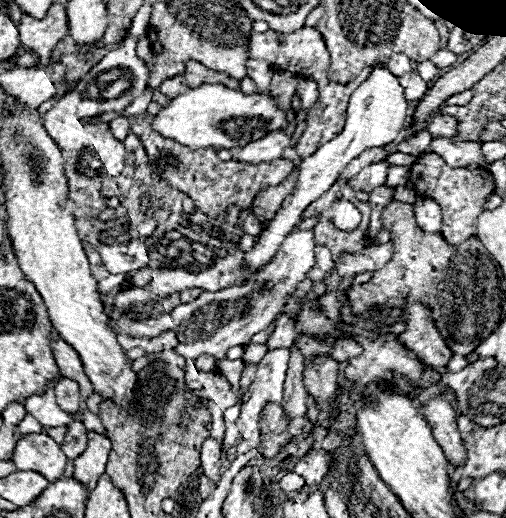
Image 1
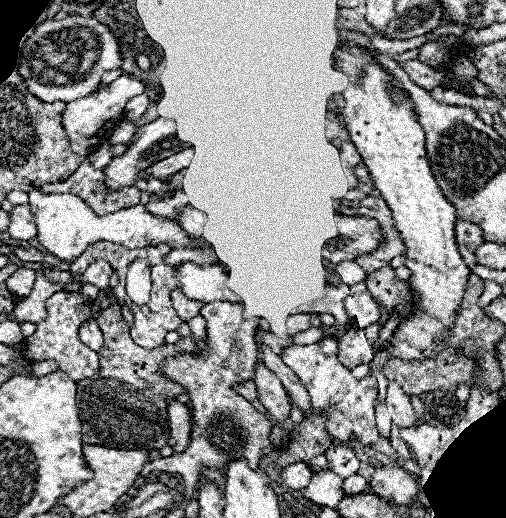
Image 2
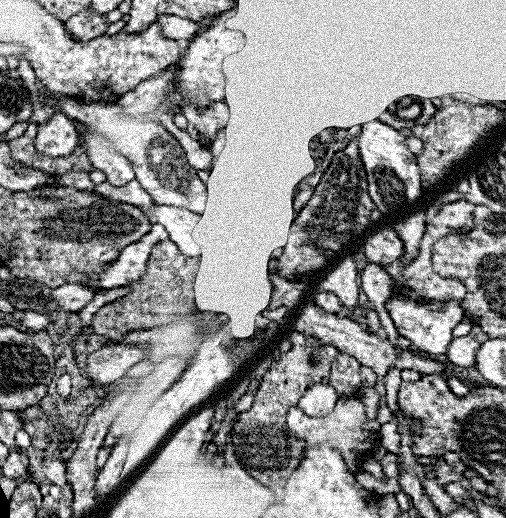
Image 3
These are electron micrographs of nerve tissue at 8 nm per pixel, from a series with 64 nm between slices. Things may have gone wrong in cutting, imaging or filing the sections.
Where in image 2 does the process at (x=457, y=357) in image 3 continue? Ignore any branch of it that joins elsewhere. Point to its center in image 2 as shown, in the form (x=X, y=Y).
(x=21, y=229)

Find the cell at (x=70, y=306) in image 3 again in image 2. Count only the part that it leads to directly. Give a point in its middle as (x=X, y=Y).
(x=399, y=410)

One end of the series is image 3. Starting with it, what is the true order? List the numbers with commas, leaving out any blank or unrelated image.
3, 1, 2

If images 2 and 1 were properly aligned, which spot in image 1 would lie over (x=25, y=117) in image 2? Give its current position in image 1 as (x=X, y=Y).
(x=346, y=8)

